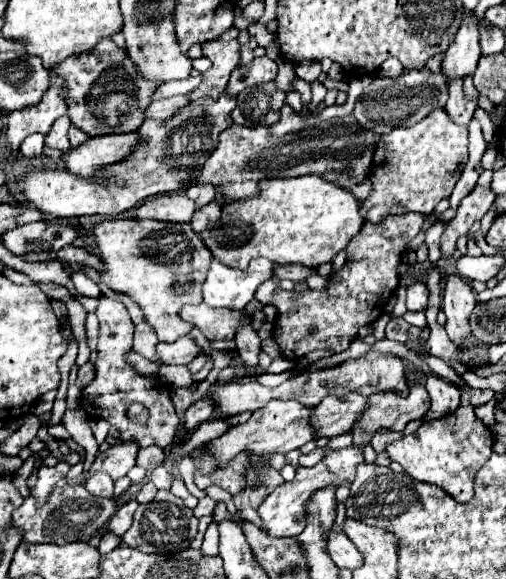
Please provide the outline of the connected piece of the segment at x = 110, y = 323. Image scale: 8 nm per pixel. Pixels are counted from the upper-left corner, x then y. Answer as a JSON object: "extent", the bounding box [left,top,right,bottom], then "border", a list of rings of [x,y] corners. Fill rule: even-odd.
{"extent":[83,296,179,448],"border":[[[101,296],[101,302],[99,302],[95,314],[99,318],[99,344],[97,344],[99,358],[95,362],[95,380],[83,390],[83,406],[89,412],[99,410],[99,418],[105,418],[109,424],[119,428],[121,438],[135,436],[141,446],[155,444],[159,448],[167,448],[175,440],[175,432],[179,428],[179,416],[173,408],[169,390],[163,384],[163,380],[159,376],[151,376],[151,378],[139,376],[123,360],[123,354],[129,352],[133,346],[133,330],[135,330],[135,324],[129,318],[127,308],[113,298]],[[131,402],[141,402],[143,406],[147,406],[147,410],[149,410],[147,424],[131,422],[127,418],[125,412]]]}

